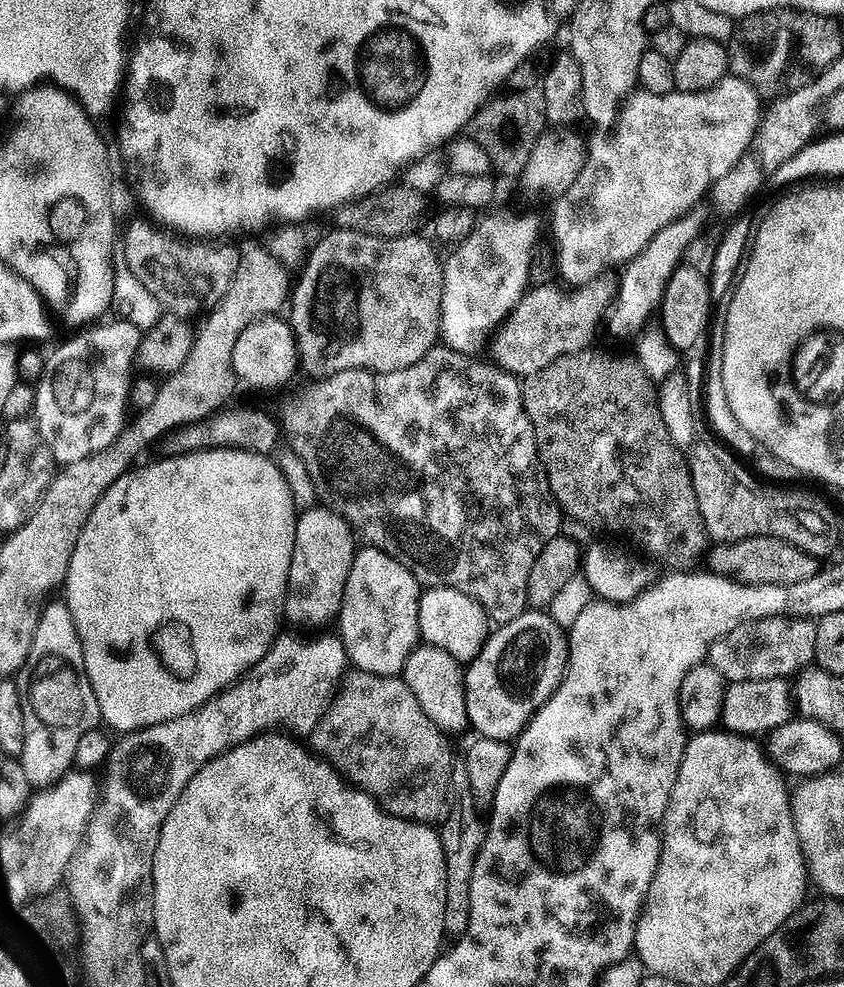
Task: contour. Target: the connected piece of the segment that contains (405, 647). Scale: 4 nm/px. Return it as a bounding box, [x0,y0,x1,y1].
[338,546,421,676]

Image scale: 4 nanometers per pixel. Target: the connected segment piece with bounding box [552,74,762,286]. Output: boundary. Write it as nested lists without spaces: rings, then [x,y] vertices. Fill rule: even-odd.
[[[727,75],[724,79],[718,81],[713,88],[707,88],[705,92],[678,92],[674,91],[670,94],[650,94],[643,90],[636,90],[631,93],[623,101],[622,107],[619,109],[614,127],[611,129],[609,140],[604,140],[596,148],[596,160],[589,159],[584,165],[584,169],[578,174],[578,178],[574,178],[574,182],[570,186],[570,190],[566,190],[562,195],[555,197],[552,208],[552,236],[556,239],[554,243],[554,259],[559,275],[565,276],[569,280],[569,285],[579,286],[588,284],[589,281],[601,277],[606,268],[612,267],[614,264],[628,262],[633,257],[639,255],[643,248],[650,242],[650,238],[654,238],[654,234],[658,234],[658,230],[662,230],[662,226],[670,226],[670,222],[674,222],[680,216],[691,213],[699,202],[700,198],[709,191],[712,181],[717,180],[722,174],[729,172],[733,165],[737,163],[749,149],[752,143],[753,135],[756,132],[757,125],[760,124],[762,115],[762,100],[758,93],[755,92],[746,83],[745,80],[739,80],[737,76]]]

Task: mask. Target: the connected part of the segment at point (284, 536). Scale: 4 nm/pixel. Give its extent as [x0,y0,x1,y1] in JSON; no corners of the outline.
[62,448,298,734]

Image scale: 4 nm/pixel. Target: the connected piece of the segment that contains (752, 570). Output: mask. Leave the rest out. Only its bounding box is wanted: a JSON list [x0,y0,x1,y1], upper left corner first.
[707,536,822,584]

